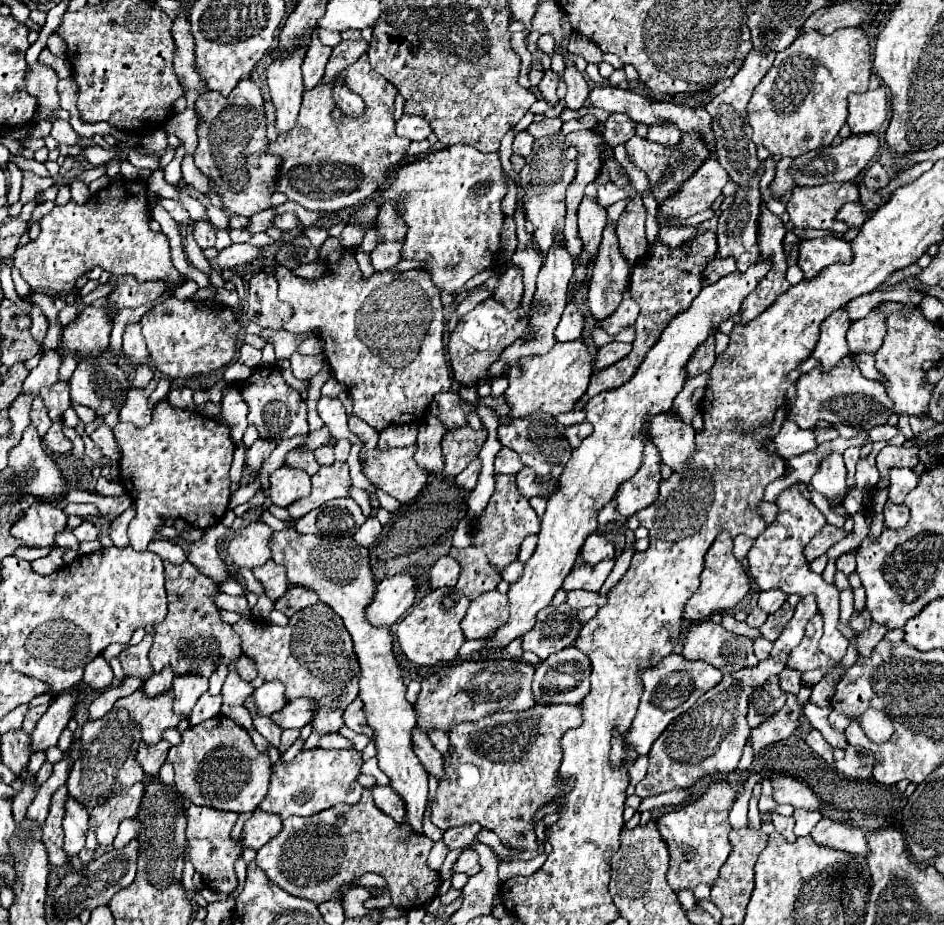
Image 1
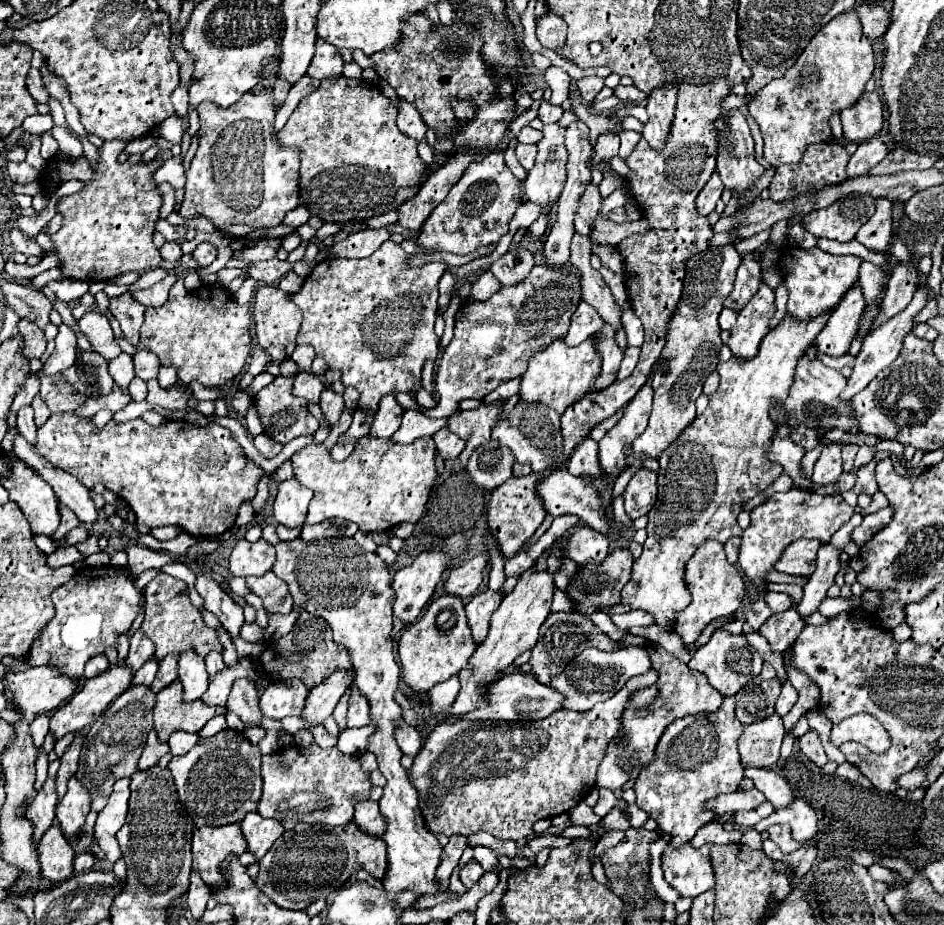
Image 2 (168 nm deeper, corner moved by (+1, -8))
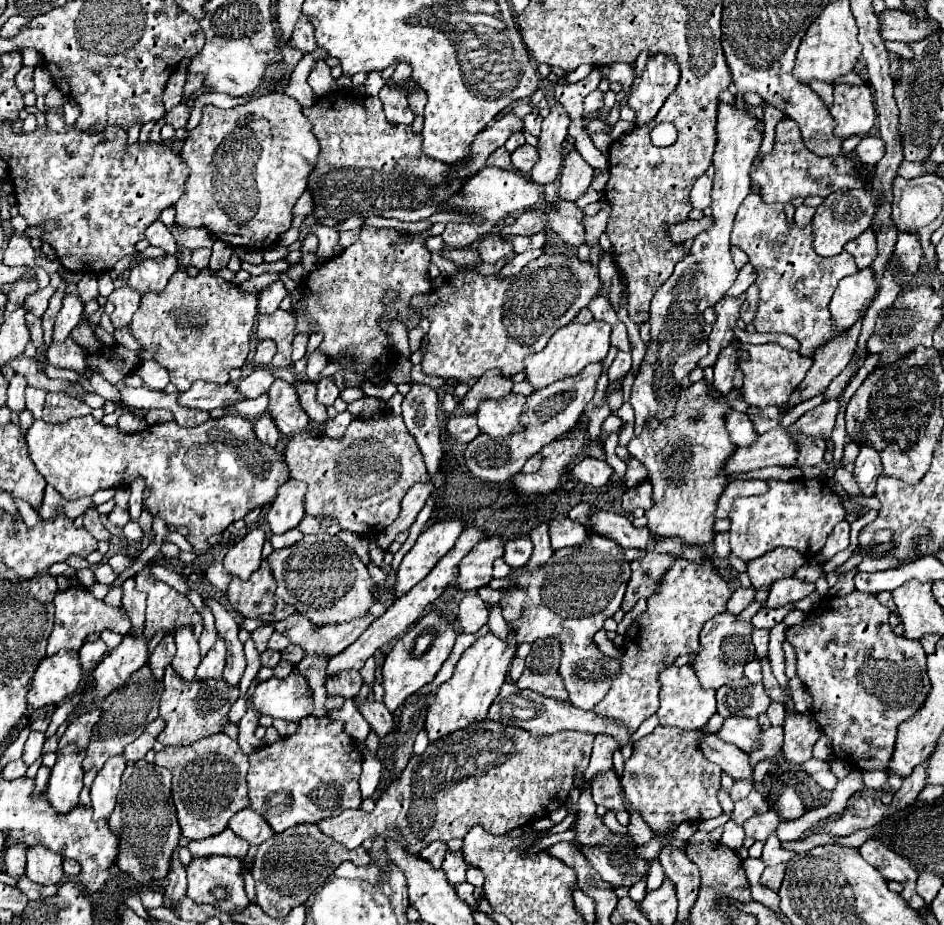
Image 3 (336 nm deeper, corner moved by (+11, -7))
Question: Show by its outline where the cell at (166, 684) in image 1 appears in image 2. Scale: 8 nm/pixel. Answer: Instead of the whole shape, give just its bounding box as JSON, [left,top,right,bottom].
[152,656,178,692]

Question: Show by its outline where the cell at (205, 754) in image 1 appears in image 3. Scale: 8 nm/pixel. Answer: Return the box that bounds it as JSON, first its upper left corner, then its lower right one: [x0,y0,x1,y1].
[156,733,248,841]

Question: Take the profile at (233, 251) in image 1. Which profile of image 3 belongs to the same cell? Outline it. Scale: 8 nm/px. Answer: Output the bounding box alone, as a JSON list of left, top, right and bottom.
[258,281,286,313]

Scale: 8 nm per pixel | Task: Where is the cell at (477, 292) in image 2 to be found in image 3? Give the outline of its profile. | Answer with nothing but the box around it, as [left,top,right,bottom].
[496,249,544,279]

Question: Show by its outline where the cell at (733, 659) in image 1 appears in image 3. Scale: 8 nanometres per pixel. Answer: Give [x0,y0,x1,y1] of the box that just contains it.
[692,613,754,691]

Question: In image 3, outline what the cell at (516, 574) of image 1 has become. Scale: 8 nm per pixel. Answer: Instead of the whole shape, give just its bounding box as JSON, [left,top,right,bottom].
[504,535,532,569]

